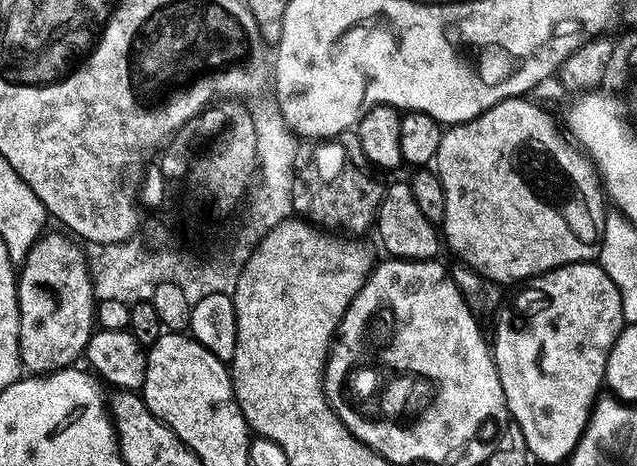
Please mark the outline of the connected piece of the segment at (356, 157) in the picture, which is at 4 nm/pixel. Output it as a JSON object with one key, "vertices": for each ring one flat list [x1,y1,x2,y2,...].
{"vertices":[[355,134,305,143,296,156,292,211,317,229,360,238,367,228,369,231,373,227,376,208,385,190,375,175]]}

